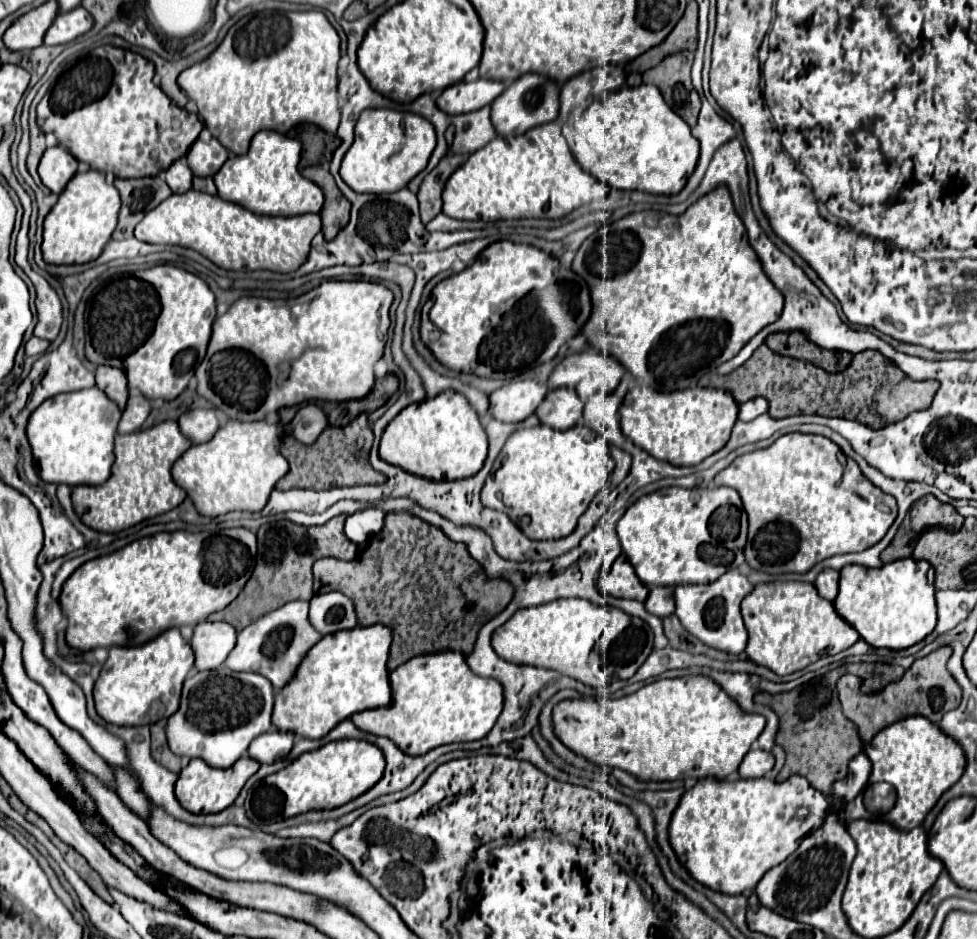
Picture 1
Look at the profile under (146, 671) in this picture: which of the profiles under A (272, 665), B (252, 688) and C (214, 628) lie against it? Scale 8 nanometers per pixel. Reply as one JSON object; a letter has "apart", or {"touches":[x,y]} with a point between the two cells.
{"A":"apart","B":{"touches":[180,696]},"C":{"touches":[193,655]}}

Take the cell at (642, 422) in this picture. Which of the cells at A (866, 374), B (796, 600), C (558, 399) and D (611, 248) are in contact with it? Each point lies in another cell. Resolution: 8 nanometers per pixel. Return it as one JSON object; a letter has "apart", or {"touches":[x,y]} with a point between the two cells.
{"A":{"touches":[720,390]},"B":"apart","C":"apart","D":{"touches":[666,391]}}

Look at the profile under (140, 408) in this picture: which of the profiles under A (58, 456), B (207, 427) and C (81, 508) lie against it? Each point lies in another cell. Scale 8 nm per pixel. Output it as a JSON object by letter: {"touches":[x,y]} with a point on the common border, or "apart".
{"A":{"touches":[117,422]},"B":"apart","C":{"touches":[129,433]}}

